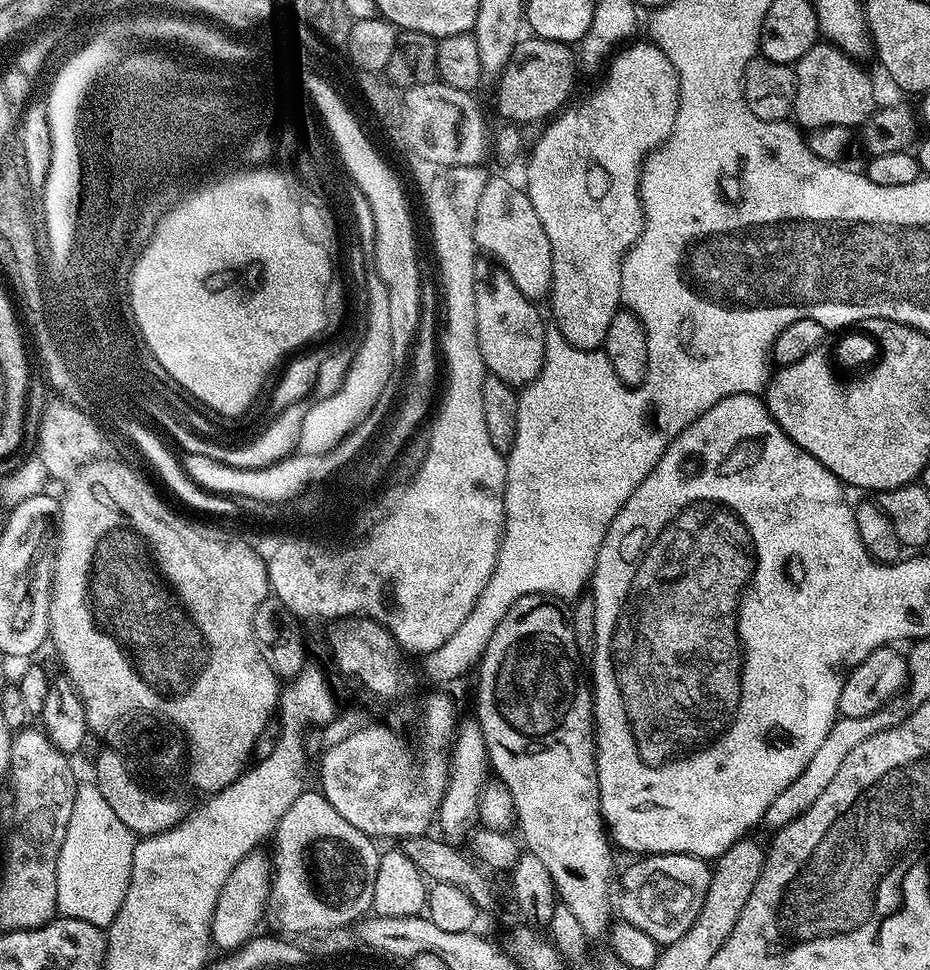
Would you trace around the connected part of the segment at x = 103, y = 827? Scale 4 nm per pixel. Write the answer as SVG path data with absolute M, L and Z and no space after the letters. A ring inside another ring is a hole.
M81 783L76 789L74 814L70 814L70 826L58 858L57 913L107 929L130 886L136 841L134 833L110 810L110 802L106 802L95 783Z

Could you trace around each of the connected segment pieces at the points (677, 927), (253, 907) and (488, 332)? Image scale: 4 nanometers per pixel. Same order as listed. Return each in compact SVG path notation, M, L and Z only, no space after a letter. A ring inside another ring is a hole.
M661 852L636 858L618 880L618 912L626 922L638 926L657 945L674 942L693 925L706 890L709 889L711 867L699 856Z
M257 850L246 854L234 870L230 870L230 878L226 878L226 886L222 886L222 894L218 894L218 906L214 906L212 919L212 944L223 950L243 948L249 940L253 939L260 919L266 916L266 909L270 904L272 895L272 881L274 877L274 864L264 850Z
M504 282L497 288L481 287L476 293L476 333L478 334L478 346L482 350L485 369L491 375L506 381L513 386L523 386L531 383L539 374L544 365L544 337L546 327L540 312L535 308L533 301L524 296L522 290L511 282Z

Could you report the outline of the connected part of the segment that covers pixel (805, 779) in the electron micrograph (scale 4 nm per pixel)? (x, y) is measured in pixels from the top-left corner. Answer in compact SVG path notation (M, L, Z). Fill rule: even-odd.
M886 707L866 718L840 716L832 725L830 734L826 734L826 742L822 742L822 746L818 746L817 752L814 753L814 758L810 758L806 770L802 770L802 774L798 774L798 778L794 778L794 782L790 782L790 786L786 786L786 790L782 790L782 794L778 794L778 798L774 798L774 802L770 802L762 821L763 827L779 830L794 822L802 814L806 814L806 810L810 810L810 806L814 806L814 802L825 793L826 786L830 786L834 774L838 774L838 769L846 759L846 754L850 754L850 750L854 750L854 746L858 746L858 742L866 742L866 738L900 723L901 713L892 711L891 707Z

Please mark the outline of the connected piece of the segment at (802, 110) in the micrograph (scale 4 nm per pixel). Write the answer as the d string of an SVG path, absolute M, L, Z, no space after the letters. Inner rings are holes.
M818 42L796 61L796 97L794 120L801 129L815 130L830 126L859 129L878 107L876 88L859 68L857 61L834 44Z

